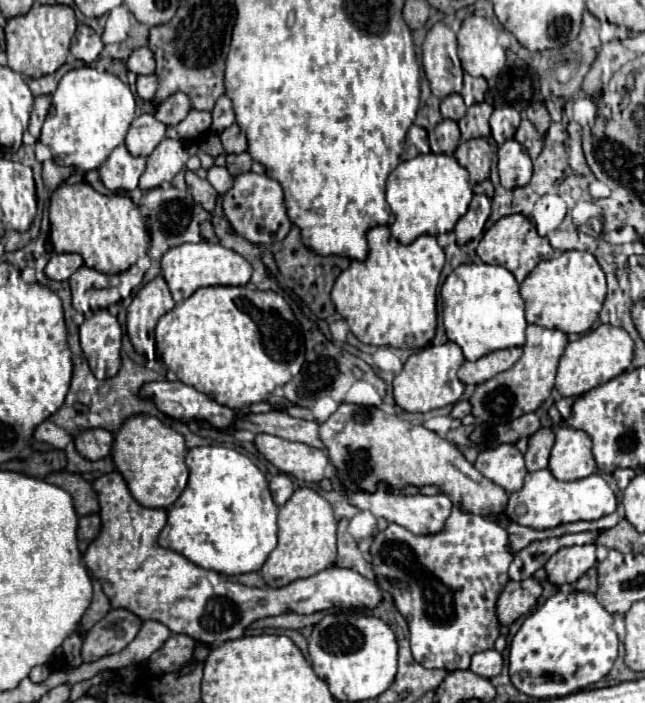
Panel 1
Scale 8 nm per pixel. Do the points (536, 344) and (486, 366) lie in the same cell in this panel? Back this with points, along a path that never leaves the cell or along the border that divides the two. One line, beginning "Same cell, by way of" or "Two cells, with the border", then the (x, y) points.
Two cells, with the border (478, 386), (481, 383), (485, 383), (485, 381), (489, 381), (495, 375), (513, 367), (521, 358), (523, 348)

